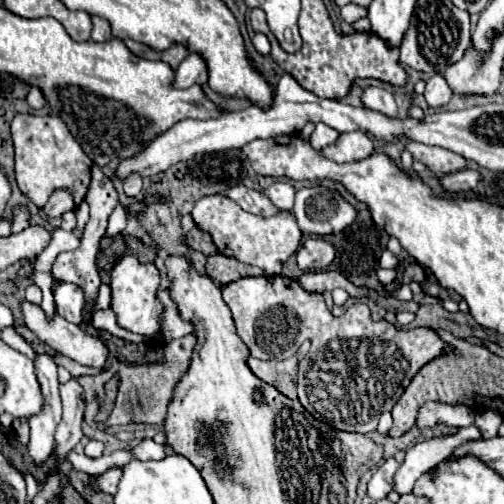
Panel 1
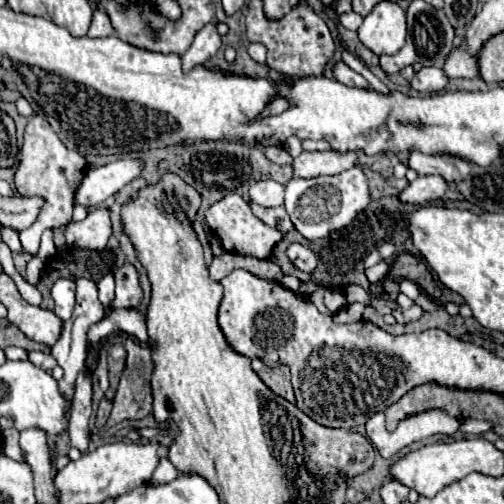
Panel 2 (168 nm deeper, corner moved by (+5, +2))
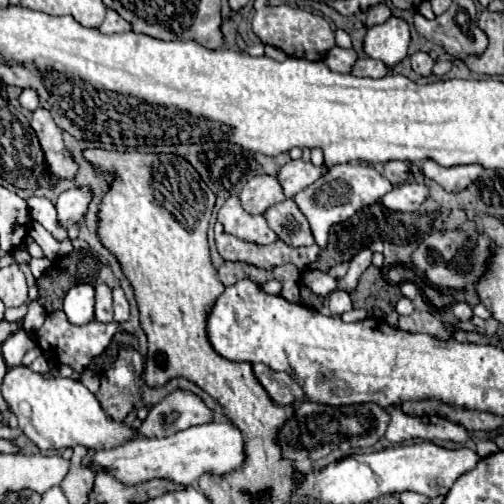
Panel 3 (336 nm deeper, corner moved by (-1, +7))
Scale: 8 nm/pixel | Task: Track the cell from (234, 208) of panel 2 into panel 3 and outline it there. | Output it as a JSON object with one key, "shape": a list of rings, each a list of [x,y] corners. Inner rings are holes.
{"shape":[[[238,197],[226,199],[226,203],[218,211],[218,221],[222,223],[226,233],[230,233],[242,241],[270,245],[278,239],[262,215],[250,215],[242,209]]]}

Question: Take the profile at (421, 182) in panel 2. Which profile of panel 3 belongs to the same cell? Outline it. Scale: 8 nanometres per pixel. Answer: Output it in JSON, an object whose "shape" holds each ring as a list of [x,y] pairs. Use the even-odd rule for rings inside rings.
{"shape":[[[412,181],[412,183],[402,183],[394,187],[390,193],[380,197],[376,203],[384,209],[398,211],[398,213],[408,213],[416,211],[418,205],[428,197],[428,187],[424,183]]]}

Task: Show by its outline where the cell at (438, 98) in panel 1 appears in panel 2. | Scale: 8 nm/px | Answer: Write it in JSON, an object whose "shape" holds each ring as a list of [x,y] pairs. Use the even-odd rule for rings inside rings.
{"shape":[[[422,68],[414,74],[412,88],[422,94],[438,94],[446,88],[448,78],[440,68]]]}

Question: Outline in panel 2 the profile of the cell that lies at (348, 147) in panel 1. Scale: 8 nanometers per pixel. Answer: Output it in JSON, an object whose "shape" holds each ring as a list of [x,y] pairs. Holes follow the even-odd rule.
{"shape":[[[316,150],[302,152],[294,160],[294,176],[296,178],[316,178],[328,174],[340,174],[352,168],[358,160],[358,154],[350,150],[348,154],[336,154],[336,150]]]}

